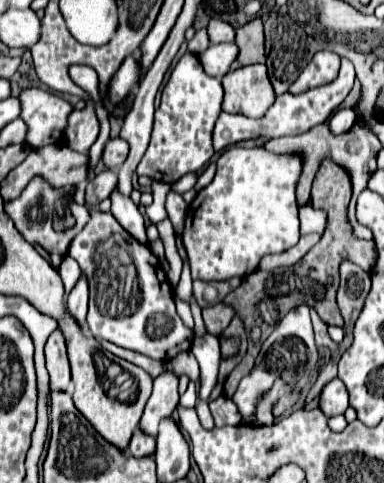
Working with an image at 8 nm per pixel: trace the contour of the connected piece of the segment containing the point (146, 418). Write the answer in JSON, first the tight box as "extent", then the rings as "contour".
{"extent":[140,371,178,435],"contour":[[[164,371],[154,379],[152,395],[146,403],[140,427],[148,435],[158,433],[160,419],[168,417],[178,405],[178,375],[174,371]]]}

